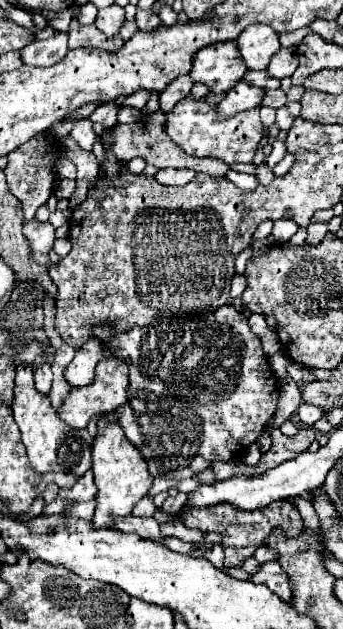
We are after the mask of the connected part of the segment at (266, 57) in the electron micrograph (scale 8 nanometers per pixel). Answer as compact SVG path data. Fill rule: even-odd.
M250 25L238 37L238 49L240 49L240 55L246 61L248 69L266 69L270 59L272 59L272 55L280 49L278 33L270 25Z

